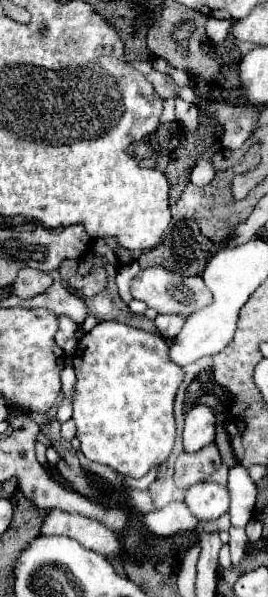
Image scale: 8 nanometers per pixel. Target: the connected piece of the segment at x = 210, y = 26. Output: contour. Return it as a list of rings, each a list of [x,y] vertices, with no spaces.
[[[208,19],[208,23],[206,23],[206,35],[208,35],[208,39],[212,43],[216,43],[216,45],[222,43],[222,39],[226,39],[232,24],[233,20]]]

